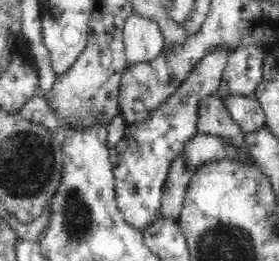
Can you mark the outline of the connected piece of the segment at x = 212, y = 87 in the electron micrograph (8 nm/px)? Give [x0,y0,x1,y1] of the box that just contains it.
[111,48,230,232]

